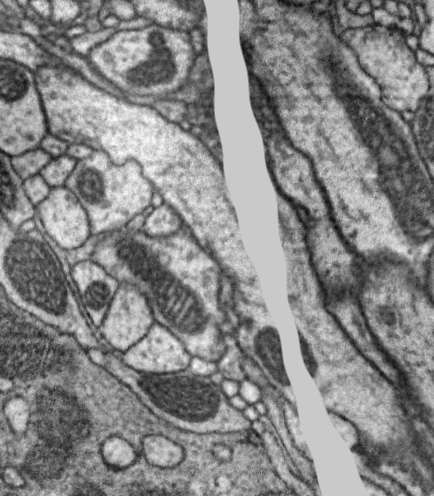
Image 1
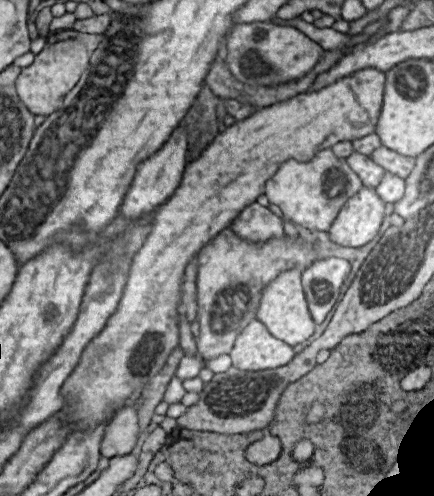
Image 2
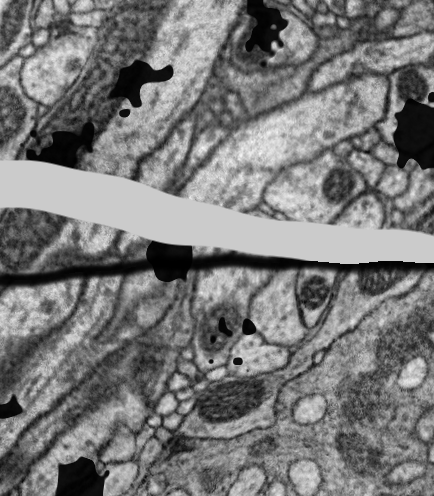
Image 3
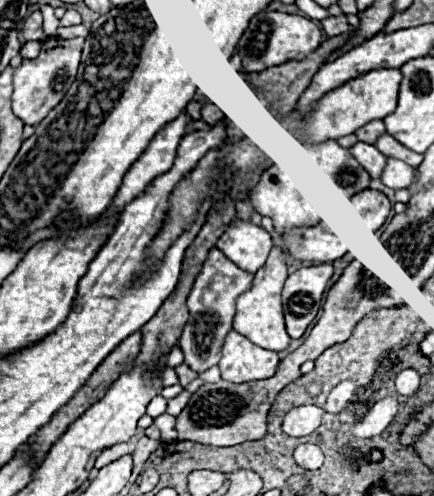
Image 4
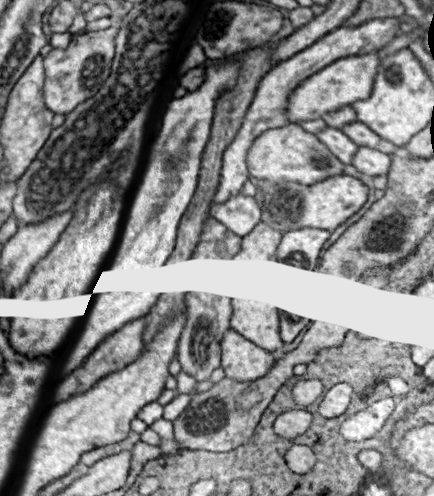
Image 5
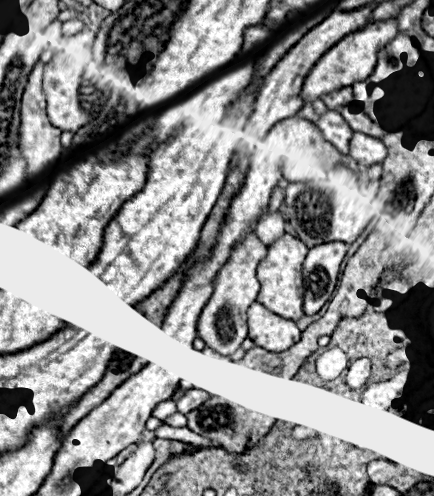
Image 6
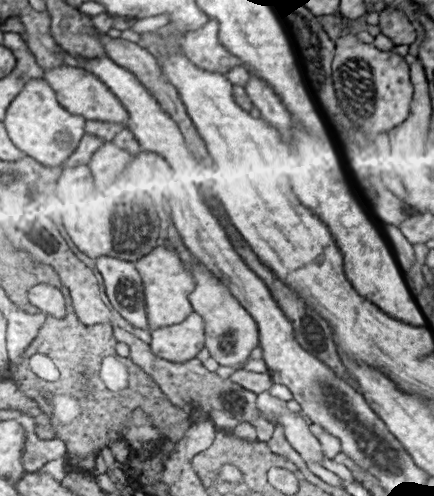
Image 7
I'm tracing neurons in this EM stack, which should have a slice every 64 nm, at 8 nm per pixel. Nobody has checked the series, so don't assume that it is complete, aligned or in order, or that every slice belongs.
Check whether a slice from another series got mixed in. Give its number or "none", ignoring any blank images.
none

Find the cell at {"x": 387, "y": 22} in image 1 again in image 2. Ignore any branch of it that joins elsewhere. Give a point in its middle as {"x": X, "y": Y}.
{"x": 65, "y": 23}

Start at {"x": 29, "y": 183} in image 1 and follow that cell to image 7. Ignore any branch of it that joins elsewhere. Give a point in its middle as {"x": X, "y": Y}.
{"x": 73, "y": 183}

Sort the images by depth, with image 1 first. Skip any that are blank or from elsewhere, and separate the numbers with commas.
1, 2, 3, 4, 5, 6, 7

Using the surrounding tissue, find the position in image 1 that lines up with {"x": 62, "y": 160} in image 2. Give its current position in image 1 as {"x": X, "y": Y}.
{"x": 383, "y": 157}

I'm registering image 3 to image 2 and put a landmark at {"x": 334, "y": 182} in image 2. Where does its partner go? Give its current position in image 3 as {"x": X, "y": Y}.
{"x": 338, "y": 182}

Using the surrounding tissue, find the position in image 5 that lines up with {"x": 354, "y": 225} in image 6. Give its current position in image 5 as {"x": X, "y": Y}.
{"x": 333, "y": 218}

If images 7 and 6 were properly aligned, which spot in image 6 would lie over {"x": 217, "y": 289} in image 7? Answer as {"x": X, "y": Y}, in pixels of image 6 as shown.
{"x": 231, "y": 277}

